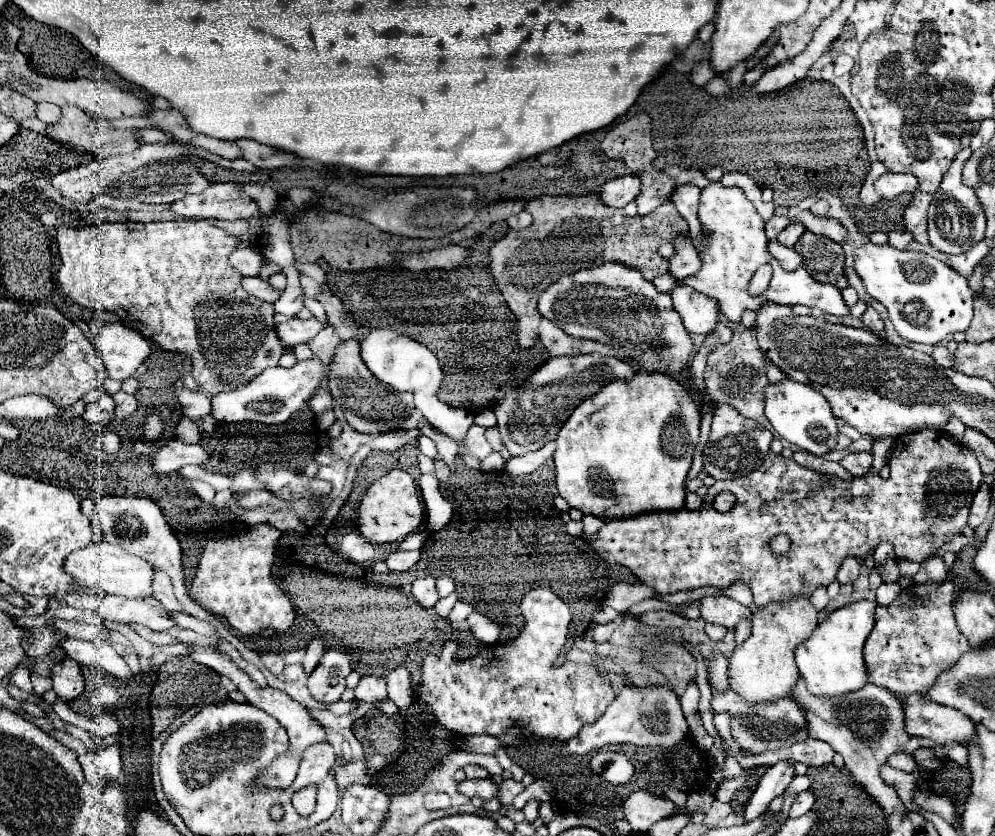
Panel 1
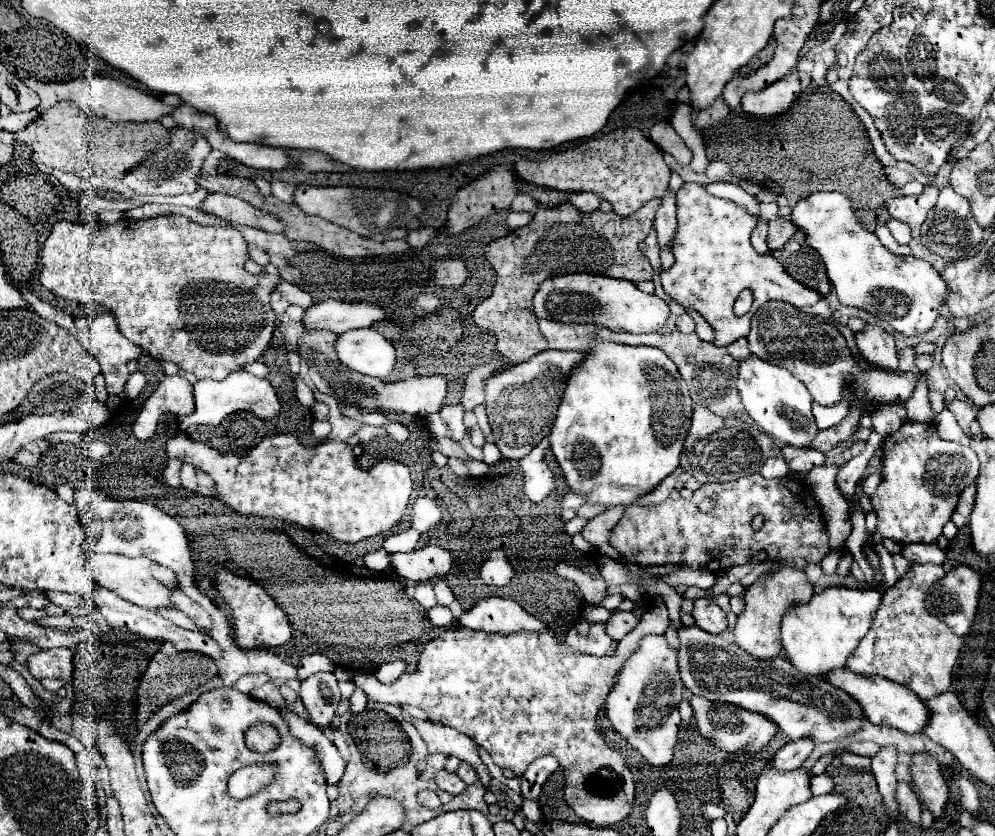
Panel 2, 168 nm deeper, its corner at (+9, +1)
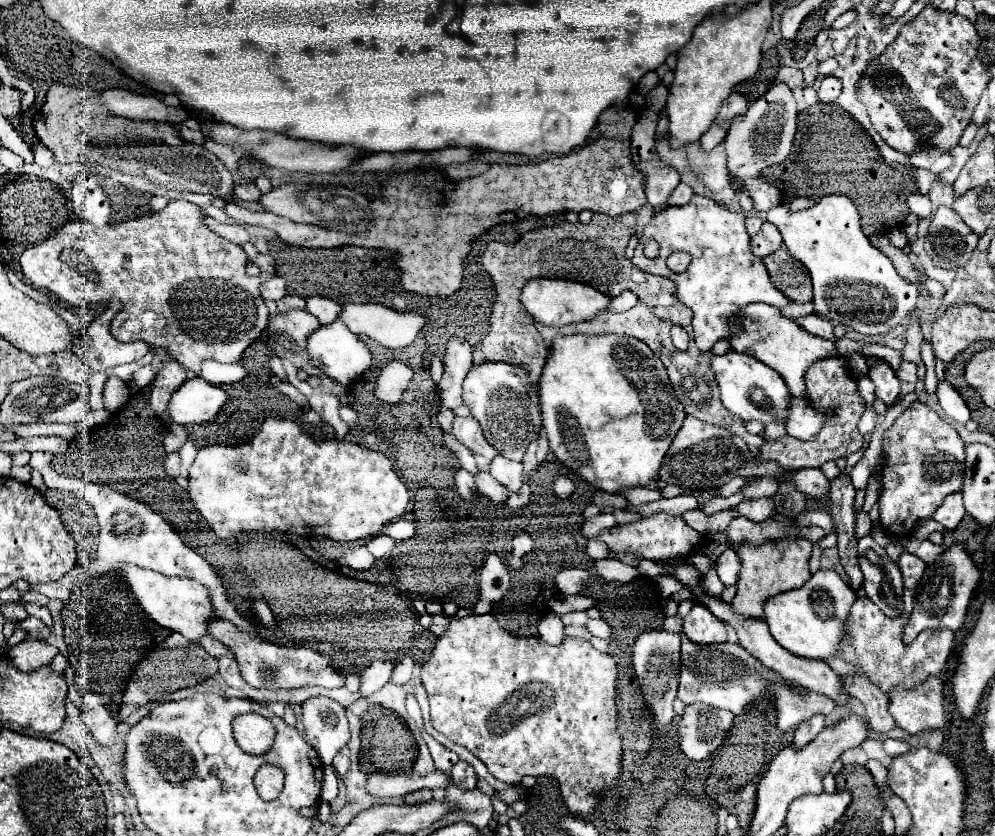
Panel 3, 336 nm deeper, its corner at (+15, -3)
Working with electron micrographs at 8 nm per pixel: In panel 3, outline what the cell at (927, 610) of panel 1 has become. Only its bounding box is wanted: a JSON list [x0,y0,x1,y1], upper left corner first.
[828,552,954,696]

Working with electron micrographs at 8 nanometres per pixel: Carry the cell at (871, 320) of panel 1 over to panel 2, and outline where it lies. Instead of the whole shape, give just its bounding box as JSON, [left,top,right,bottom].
[856,326,898,372]

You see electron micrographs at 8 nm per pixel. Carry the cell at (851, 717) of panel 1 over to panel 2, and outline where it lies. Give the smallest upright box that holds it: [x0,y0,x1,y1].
[678,626,866,744]

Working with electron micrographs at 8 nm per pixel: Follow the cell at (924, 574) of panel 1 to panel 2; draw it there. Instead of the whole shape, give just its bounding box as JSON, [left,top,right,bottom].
[902,542,946,564]

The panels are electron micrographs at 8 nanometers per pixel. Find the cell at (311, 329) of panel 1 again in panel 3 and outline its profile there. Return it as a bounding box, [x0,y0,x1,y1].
[338,304,424,348]

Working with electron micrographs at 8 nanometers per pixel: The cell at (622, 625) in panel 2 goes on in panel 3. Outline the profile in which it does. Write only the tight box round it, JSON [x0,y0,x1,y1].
[588,620,612,640]

